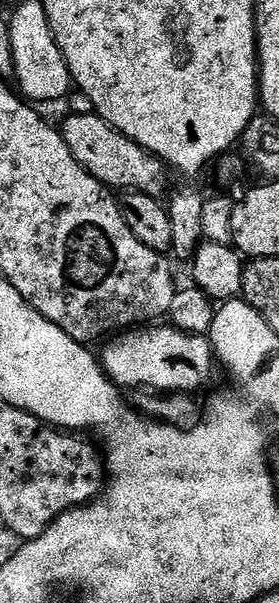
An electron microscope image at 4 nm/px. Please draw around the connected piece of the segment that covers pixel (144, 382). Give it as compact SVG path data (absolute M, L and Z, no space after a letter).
M152 324L147 328L132 328L127 332L117 333L108 340L113 342L105 344L102 365L117 386L149 386L157 392L192 392L188 390L198 389L211 376L212 362L214 366L211 341L207 337L189 333L172 324L160 325L164 324Z

